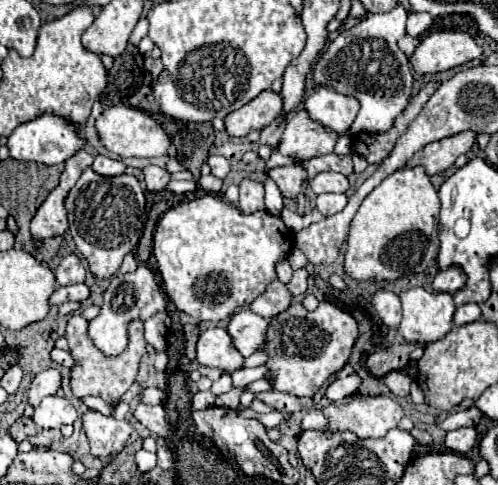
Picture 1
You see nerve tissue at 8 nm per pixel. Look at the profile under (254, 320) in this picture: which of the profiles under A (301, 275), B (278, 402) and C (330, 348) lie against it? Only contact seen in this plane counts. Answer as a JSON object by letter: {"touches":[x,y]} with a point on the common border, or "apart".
{"A":"apart","B":"apart","C":{"touches":[266,332]}}

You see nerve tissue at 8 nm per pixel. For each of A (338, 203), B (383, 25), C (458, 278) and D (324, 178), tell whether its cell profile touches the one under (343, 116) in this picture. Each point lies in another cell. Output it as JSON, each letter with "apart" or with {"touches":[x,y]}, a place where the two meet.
{"A":"apart","B":{"touches":[348,96]},"C":"apart","D":"apart"}

